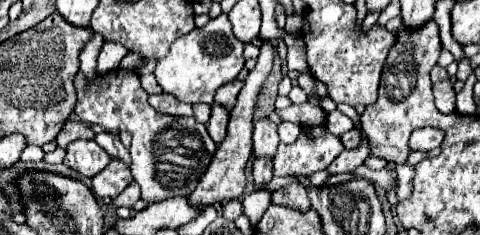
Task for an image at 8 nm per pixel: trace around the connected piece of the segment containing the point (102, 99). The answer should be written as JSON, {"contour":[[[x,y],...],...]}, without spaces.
{"contour":[[[114,70],[98,74],[92,82],[86,82],[82,74],[74,80],[78,102],[74,114],[86,124],[100,124],[108,132],[132,134],[132,176],[142,188],[142,200],[154,204],[174,196],[188,196],[200,182],[200,176],[208,170],[216,144],[208,136],[206,126],[194,116],[168,116],[156,112],[148,104],[148,94],[140,86],[140,76],[128,70]]]}

